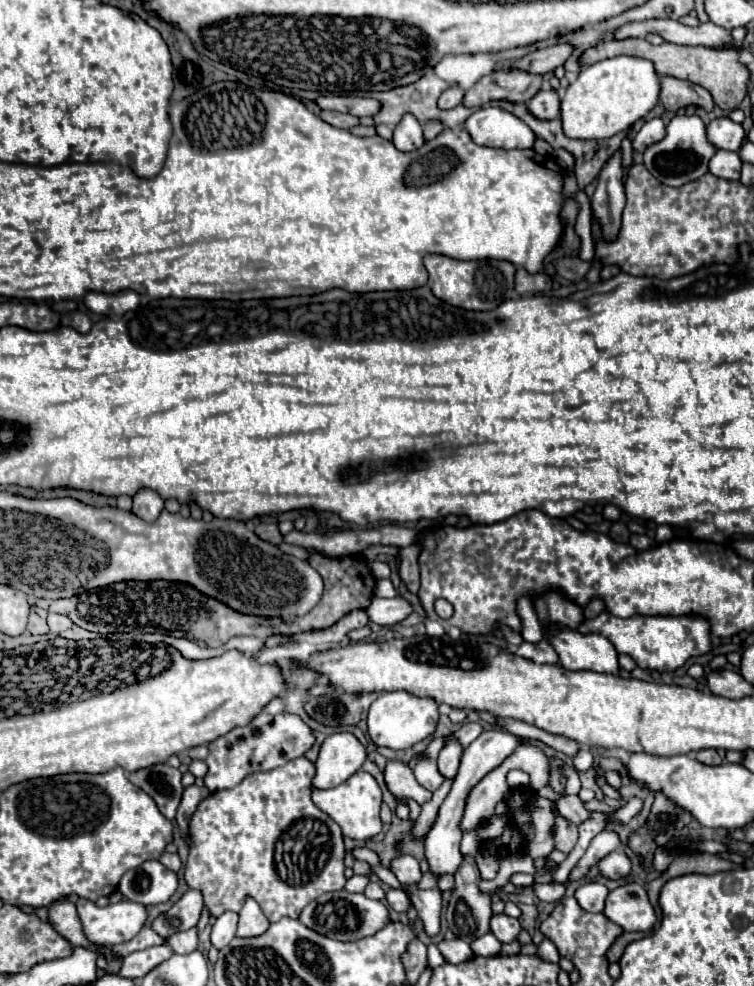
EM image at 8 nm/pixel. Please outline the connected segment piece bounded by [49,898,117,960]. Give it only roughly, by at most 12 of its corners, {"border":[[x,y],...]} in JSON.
{"border":[[57,900],[49,922],[75,948],[99,952],[115,960],[107,946],[93,946],[81,930],[75,904]]}

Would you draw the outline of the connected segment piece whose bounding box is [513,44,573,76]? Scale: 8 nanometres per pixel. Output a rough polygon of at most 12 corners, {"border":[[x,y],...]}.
{"border":[[555,44],[519,58],[513,68],[547,74],[569,58],[571,44]]}

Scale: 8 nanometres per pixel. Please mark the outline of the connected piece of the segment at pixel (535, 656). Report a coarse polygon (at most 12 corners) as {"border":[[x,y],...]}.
{"border":[[523,642],[517,652],[537,664],[557,664],[549,642]]}

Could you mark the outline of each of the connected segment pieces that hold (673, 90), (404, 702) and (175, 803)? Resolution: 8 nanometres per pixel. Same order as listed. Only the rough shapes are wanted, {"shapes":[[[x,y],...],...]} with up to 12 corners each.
{"shapes":[[[661,78],[659,102],[669,112],[711,112],[711,94],[693,82]],[[381,692],[367,714],[379,748],[403,750],[431,736],[431,698]],[[155,764],[127,774],[173,820],[181,804],[181,772]]]}

